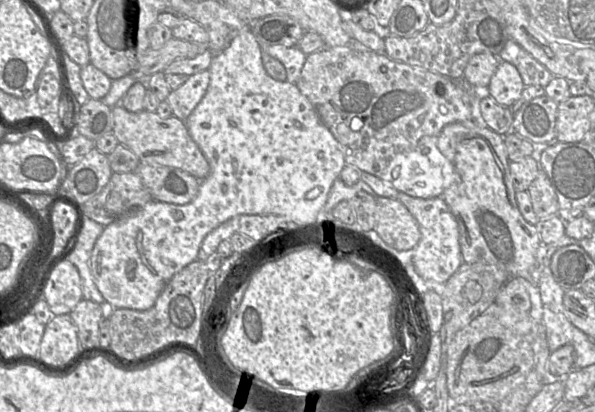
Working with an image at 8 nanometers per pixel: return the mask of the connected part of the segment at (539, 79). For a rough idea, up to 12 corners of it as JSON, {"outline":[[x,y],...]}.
{"outline":[[513,40],[497,57],[517,68],[525,86],[545,88],[555,77]]}

